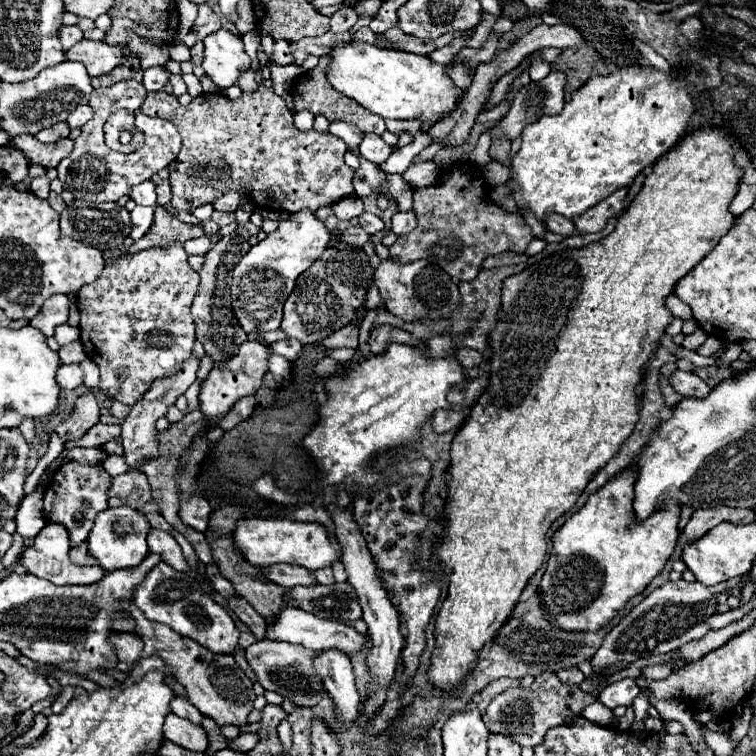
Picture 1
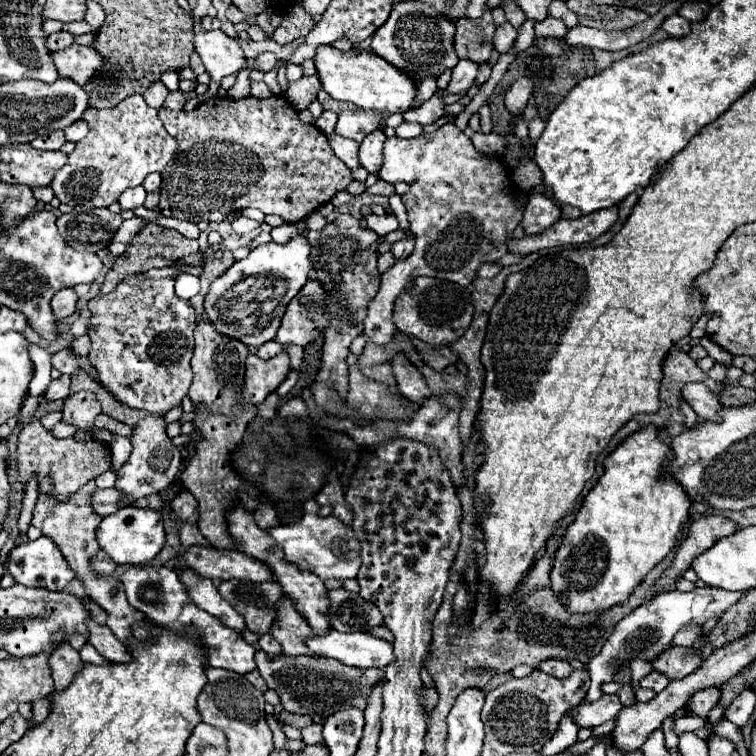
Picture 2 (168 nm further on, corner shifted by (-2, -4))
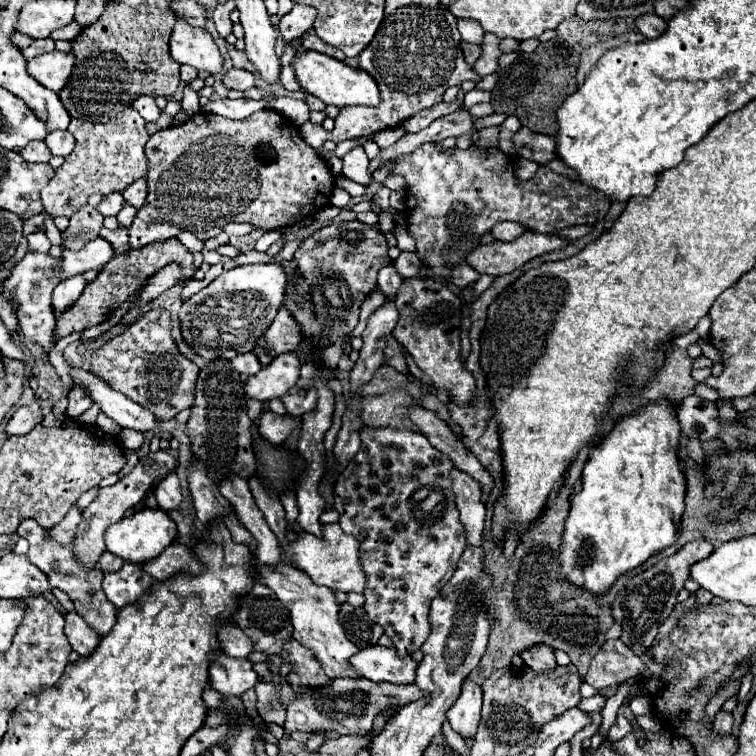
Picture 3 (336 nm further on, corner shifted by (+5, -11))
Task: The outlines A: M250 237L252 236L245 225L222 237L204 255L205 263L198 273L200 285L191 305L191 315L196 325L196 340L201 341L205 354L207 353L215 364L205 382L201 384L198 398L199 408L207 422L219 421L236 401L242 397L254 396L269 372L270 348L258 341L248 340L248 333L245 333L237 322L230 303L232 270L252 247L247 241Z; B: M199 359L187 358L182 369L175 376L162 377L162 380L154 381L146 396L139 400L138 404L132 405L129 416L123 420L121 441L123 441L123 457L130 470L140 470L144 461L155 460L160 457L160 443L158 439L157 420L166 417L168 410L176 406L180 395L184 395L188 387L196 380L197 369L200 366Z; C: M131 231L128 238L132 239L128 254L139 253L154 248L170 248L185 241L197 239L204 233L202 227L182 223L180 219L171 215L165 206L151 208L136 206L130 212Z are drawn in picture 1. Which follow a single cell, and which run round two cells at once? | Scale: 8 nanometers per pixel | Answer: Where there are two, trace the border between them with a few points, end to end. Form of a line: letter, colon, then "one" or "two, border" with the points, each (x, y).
A: two, border (248, 340), (229, 359), (215, 364)
B: one
C: two, border (154, 208), (152, 221), (148, 229), (143, 236), (134, 242)

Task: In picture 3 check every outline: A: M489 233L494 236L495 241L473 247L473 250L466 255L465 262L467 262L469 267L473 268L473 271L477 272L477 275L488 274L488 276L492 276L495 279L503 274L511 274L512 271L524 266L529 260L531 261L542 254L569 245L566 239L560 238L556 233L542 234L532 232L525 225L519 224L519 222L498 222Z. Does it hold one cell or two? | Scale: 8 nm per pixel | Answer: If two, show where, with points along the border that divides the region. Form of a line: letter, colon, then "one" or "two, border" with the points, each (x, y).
A: two, border (529, 229), (523, 231), (510, 241), (495, 240)

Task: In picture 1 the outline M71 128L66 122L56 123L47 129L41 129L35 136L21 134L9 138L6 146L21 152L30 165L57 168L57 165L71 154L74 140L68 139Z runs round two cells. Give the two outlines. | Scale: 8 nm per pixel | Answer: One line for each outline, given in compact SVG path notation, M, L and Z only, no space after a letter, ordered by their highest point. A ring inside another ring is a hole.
M60 122L47 129L41 129L34 137L35 140L40 141L40 143L53 143L57 140L68 138L71 131L71 128L66 122Z
M21 134L9 138L6 146L15 148L21 152L30 165L41 165L49 168L57 168L57 165L71 154L74 146L74 140L63 138L53 143L40 143L30 134Z

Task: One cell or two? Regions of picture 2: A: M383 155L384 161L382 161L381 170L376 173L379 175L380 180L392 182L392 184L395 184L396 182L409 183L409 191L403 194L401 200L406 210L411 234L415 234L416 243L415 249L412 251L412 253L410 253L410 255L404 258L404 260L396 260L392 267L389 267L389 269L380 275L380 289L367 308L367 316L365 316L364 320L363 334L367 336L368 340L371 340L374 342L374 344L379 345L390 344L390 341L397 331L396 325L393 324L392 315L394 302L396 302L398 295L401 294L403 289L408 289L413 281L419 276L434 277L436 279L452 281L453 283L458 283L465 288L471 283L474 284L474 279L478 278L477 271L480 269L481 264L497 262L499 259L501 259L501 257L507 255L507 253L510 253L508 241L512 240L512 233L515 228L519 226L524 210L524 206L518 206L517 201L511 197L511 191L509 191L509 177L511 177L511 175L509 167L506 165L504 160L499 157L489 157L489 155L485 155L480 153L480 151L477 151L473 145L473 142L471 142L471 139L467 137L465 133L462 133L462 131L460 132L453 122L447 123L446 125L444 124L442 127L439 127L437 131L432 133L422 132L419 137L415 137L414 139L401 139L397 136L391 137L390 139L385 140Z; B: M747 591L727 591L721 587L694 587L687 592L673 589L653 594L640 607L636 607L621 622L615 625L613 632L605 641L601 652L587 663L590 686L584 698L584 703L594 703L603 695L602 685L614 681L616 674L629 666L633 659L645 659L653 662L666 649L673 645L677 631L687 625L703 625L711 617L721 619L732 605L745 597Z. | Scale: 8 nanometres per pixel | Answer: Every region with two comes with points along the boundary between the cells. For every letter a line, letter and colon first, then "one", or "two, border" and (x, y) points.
A: one
B: one

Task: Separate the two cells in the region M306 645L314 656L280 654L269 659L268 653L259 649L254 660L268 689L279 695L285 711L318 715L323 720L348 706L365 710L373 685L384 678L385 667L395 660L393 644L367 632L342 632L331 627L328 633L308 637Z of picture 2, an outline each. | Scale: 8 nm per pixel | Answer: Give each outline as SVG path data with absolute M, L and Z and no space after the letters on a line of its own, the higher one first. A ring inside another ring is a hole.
M331 627L328 633L323 635L314 634L312 637L308 637L306 645L314 653L314 656L335 659L353 667L385 670L385 667L395 660L393 644L388 643L385 639L371 636L367 632L342 632Z
M262 649L256 651L254 660L261 677L267 683L268 689L279 695L281 705L285 711L297 715L318 715L327 720L332 713L354 706L365 710L368 704L369 694L373 685L384 678L384 670L381 668L360 668L345 665L335 659L299 655L291 657L280 654L269 659Z

